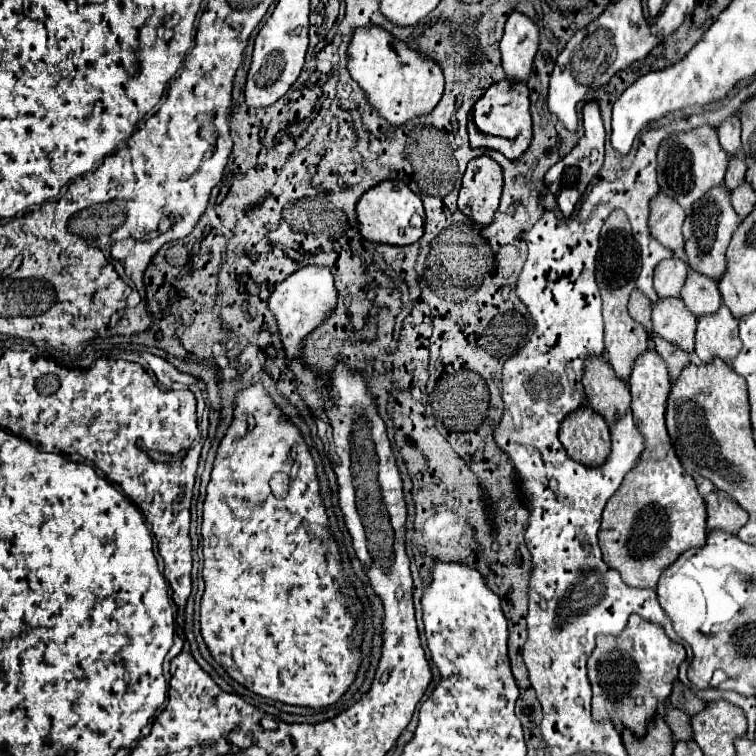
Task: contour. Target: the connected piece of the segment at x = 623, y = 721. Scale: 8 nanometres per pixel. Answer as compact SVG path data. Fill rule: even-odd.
M632 615L628 627L618 637L604 637L596 641L596 649L588 659L588 679L592 685L592 719L612 721L642 739L646 735L646 725L656 715L658 705L668 701L672 685L678 679L678 667L686 659L682 645L670 641L662 627L654 627Z

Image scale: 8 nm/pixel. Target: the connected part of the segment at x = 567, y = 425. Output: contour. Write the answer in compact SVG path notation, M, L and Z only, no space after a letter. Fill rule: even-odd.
M580 407L564 419L560 443L574 461L586 467L600 467L610 455L610 429L590 407Z

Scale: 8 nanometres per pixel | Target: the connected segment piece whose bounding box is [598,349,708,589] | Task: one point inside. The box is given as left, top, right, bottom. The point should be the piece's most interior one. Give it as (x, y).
(657, 514)

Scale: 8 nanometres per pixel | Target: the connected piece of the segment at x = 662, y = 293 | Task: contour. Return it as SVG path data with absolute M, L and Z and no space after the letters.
M678 257L660 261L654 271L654 289L658 297L678 297L686 273L688 273L688 265Z

